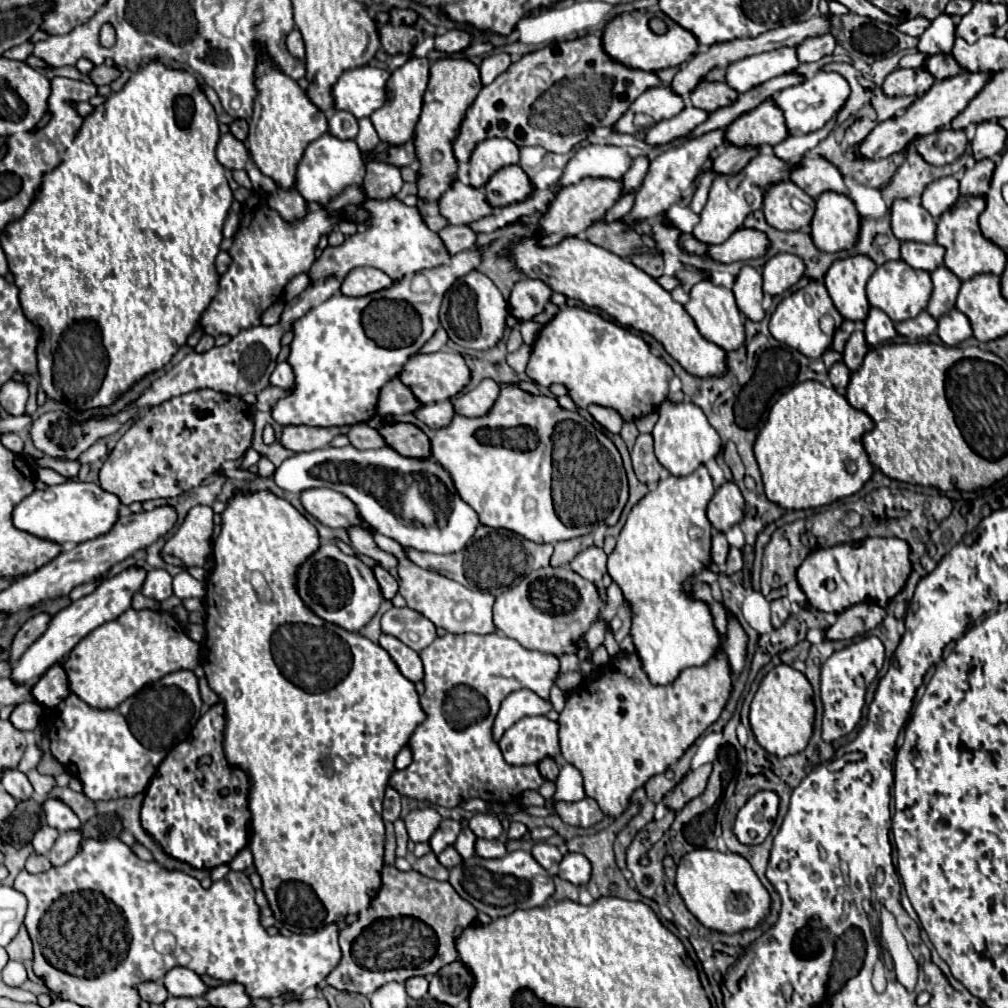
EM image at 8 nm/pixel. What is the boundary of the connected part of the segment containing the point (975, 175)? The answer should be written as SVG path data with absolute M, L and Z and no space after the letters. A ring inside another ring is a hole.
M985 158L977 162L973 168L967 168L965 176L961 178L961 194L985 196L990 188L995 167L991 159Z

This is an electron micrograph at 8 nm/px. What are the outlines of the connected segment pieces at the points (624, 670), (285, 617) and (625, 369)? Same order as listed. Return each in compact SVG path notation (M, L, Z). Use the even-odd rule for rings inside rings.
M705 582L687 588L687 592L691 598L709 606L721 638L721 648L707 664L685 668L677 680L667 686L653 686L641 668L637 652L617 652L607 666L599 668L599 676L583 680L569 694L559 714L561 756L581 772L585 794L597 800L601 810L609 816L619 816L629 806L629 798L639 786L675 764L721 716L733 692L733 670L725 654L727 610L721 600L713 598Z
M235 490L233 498L227 502L227 508L221 514L221 532L215 540L215 566L211 570L209 582L207 582L207 604L205 604L205 648L203 648L203 670L205 678L209 682L209 688L219 696L219 700L225 704L225 740L223 750L225 758L231 766L237 766L247 772L249 778L249 810L251 810L251 852L255 860L255 868L263 880L263 892L271 904L271 910L279 922L293 928L295 932L315 932L317 928L323 928L331 922L341 922L347 914L357 914L359 910L367 908L371 902L371 894L379 890L381 886L381 868L383 868L383 840L385 840L385 828L381 818L381 804L385 796L385 788L389 784L389 776L393 772L393 762L397 752L409 742L409 736L417 728L417 724L425 718L425 712L421 710L419 696L415 692L413 682L409 682L393 664L389 654L371 640L363 638L361 634L347 632L339 626L327 624L325 620L317 618L309 608L303 606L297 590L295 590L295 572L301 562L305 562L307 556L311 556L319 548L319 534L315 526L297 512L287 500L275 496L271 490L259 490L259 492L245 492ZM261 572L265 576L267 588L271 596L261 598L255 588L251 586L251 574ZM289 884L301 884L301 888L309 886L311 890L289 890Z
M563 304L553 320L539 330L531 348L527 376L539 386L565 384L569 396L581 408L589 404L609 406L615 408L623 420L633 422L653 412L667 398L673 370L651 354L641 336L605 320L597 312Z

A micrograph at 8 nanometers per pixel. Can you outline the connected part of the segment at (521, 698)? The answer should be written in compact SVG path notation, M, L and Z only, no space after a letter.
M523 688L523 690L517 690L513 694L509 694L503 704L501 704L501 710L495 718L495 724L493 724L493 740L497 742L503 732L513 726L517 720L525 718L525 716L537 716L537 714L545 714L551 710L551 704L541 700L537 694L533 694L531 690Z

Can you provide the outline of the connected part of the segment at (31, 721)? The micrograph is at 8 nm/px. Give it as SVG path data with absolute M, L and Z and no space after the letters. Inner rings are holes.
M21 702L17 704L17 708L13 710L9 722L17 728L17 730L35 730L35 726L39 724L43 708L37 702Z

